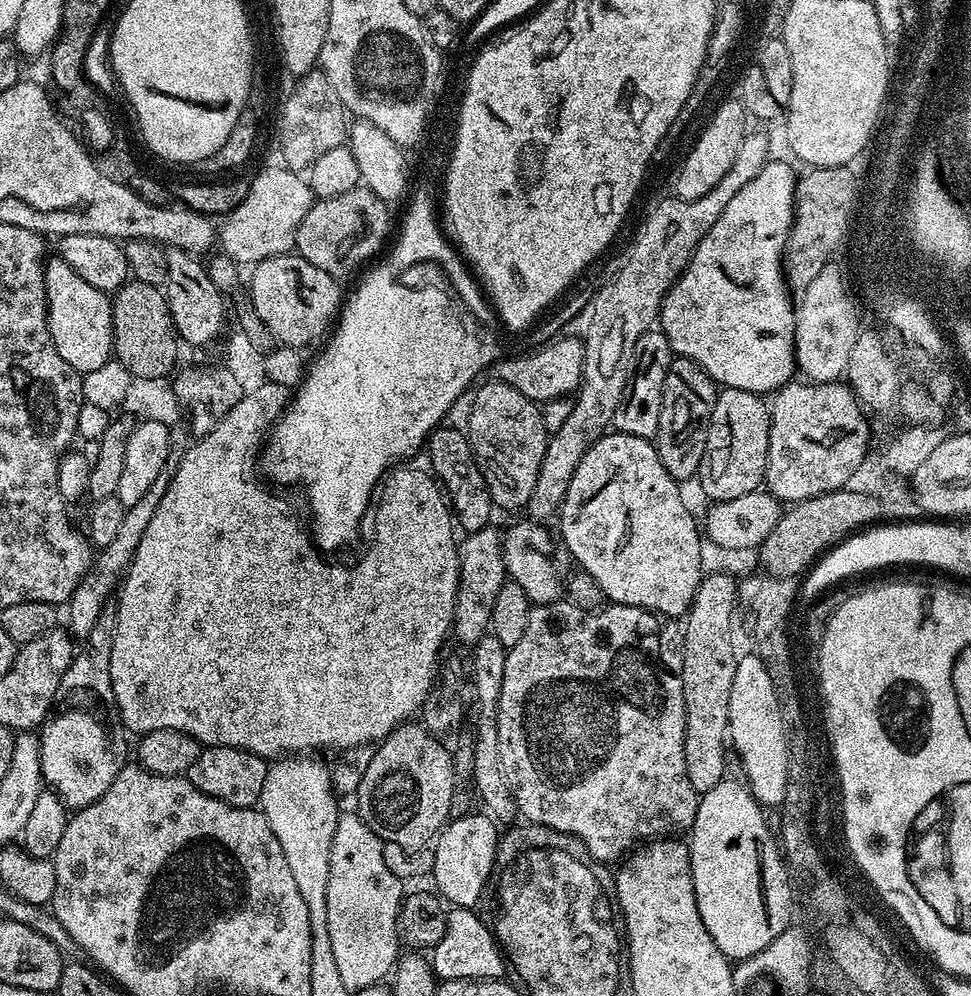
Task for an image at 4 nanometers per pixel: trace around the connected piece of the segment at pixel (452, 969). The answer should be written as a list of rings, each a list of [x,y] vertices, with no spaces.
[[[453,907],[448,913],[446,934],[442,942],[431,949],[433,972],[445,980],[499,980],[505,975],[506,960],[492,929],[473,909]]]

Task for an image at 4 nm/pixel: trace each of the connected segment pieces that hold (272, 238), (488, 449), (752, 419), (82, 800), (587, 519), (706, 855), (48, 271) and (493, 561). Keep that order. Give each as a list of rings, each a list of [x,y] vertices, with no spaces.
[[[264,166],[260,170],[252,176],[246,198],[223,217],[218,228],[219,247],[240,266],[255,266],[271,256],[291,253],[296,247],[298,226],[302,226],[302,218],[306,218],[314,203],[312,187],[299,171],[283,166]]]
[[[492,378],[476,392],[472,409],[468,412],[466,435],[472,444],[476,462],[485,476],[497,509],[523,509],[534,494],[534,482],[538,482],[538,466],[542,466],[542,454],[546,454],[549,433],[544,425],[544,413],[535,400],[526,398],[514,386],[499,378]]]
[[[724,388],[717,395],[714,414],[710,418],[710,426],[708,427],[706,450],[702,454],[702,462],[698,473],[700,488],[709,496],[709,501],[742,498],[742,494],[757,491],[764,484],[766,458],[768,457],[768,447],[770,446],[771,421],[772,413],[763,395],[738,390],[737,388]]]
[[[106,606],[86,638],[88,648],[81,652],[79,649],[66,674],[62,674],[56,703],[38,729],[43,783],[69,810],[85,808],[102,798],[102,794],[110,790],[110,782],[114,782],[126,766],[124,759],[130,756],[129,737],[120,722],[110,682],[110,650],[114,646],[115,633],[116,609]]]
[[[609,431],[607,434],[595,440],[594,443],[586,450],[586,454],[582,458],[582,462],[578,466],[578,470],[574,470],[574,474],[570,478],[570,486],[568,493],[564,499],[564,503],[558,509],[558,521],[560,520],[560,536],[564,539],[563,547],[566,549],[569,557],[573,561],[580,563],[579,567],[586,574],[590,574],[590,578],[594,578],[594,582],[598,582],[601,593],[613,604],[625,604],[626,606],[638,606],[644,608],[648,612],[660,612],[664,616],[680,618],[688,611],[688,607],[692,604],[694,594],[699,588],[702,579],[702,571],[700,572],[700,540],[702,541],[702,528],[692,517],[692,512],[688,509],[688,504],[684,501],[684,496],[680,493],[681,485],[666,470],[666,466],[662,466],[662,462],[656,453],[656,446],[652,440],[643,440],[634,434],[626,434],[625,432]]]
[[[726,778],[722,782],[718,782],[718,786],[714,786],[714,790],[703,793],[703,795],[700,796],[700,805],[698,806],[696,817],[690,829],[690,837],[692,836],[692,840],[689,839],[687,841],[688,853],[690,854],[690,866],[692,867],[692,881],[694,882],[694,894],[696,895],[696,907],[700,909],[702,922],[706,926],[710,938],[714,938],[718,950],[722,950],[722,954],[732,962],[739,962],[750,958],[754,954],[758,954],[758,950],[766,950],[766,946],[770,946],[770,942],[774,942],[774,938],[778,938],[778,934],[785,932],[793,923],[791,884],[793,881],[790,879],[790,873],[786,867],[782,849],[777,837],[774,835],[773,829],[771,832],[771,830],[768,829],[767,822],[764,821],[764,815],[766,815],[765,809],[754,799],[747,787],[745,787],[739,779],[737,780],[738,781],[732,780],[732,778]]]
[[[59,258],[44,266],[44,289],[48,299],[48,329],[58,354],[78,373],[98,370],[110,359],[112,351],[112,301],[109,293],[94,290],[79,274]]]
[[[487,526],[477,532],[467,533],[463,537],[465,540],[461,539],[458,544],[456,557],[460,563],[460,573],[450,632],[465,646],[477,644],[483,636],[489,635],[494,601],[498,599],[498,590],[502,590],[506,582],[504,542],[501,533],[496,533],[493,528]]]

